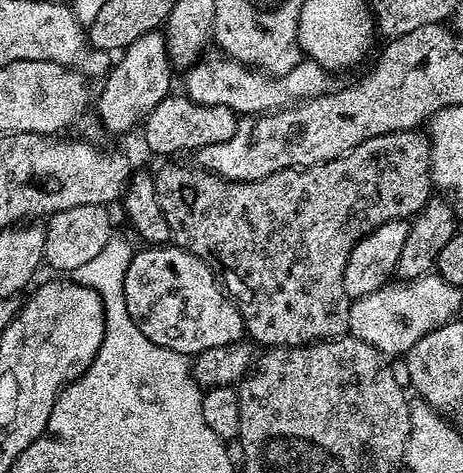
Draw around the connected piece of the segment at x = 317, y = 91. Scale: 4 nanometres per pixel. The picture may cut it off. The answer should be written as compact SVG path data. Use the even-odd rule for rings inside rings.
M220 50L202 55L184 76L184 91L189 99L200 104L222 104L238 114L269 114L294 102L320 96L330 87L330 77L326 70L311 59L302 59L301 63L295 66L295 70L291 70L286 76L270 76L260 70L254 70L248 64L232 60Z

